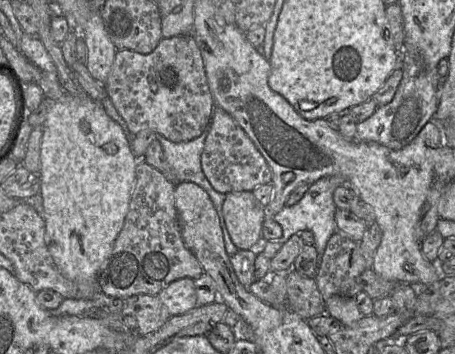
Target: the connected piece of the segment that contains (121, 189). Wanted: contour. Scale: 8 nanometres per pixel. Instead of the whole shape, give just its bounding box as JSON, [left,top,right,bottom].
[40,93,138,284]

